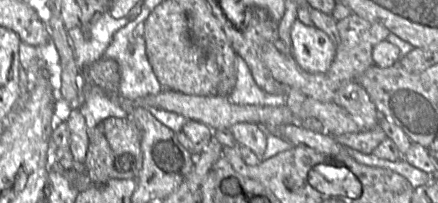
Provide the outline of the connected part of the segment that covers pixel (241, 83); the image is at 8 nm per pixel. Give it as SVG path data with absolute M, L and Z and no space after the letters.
M237 57L237 79L228 94L231 102L237 105L283 106L286 103L286 91L270 94L262 90L254 81L246 62Z

